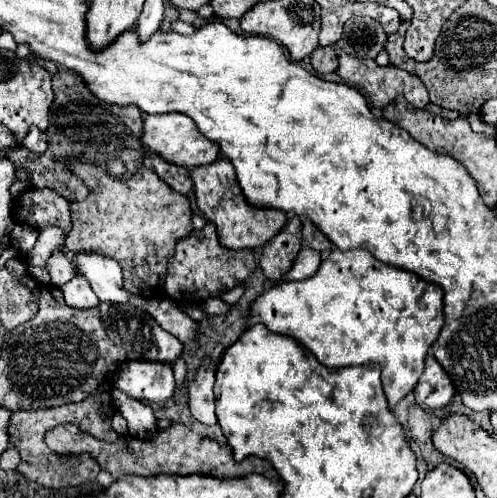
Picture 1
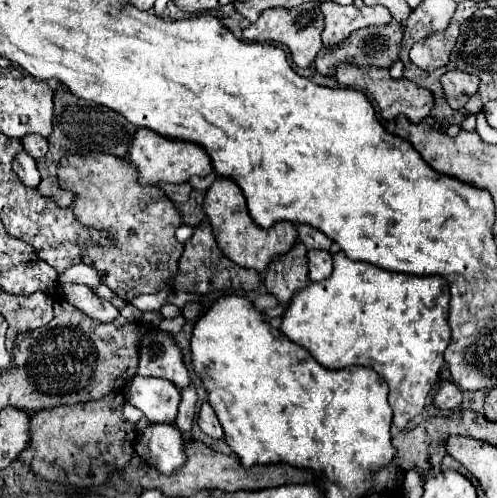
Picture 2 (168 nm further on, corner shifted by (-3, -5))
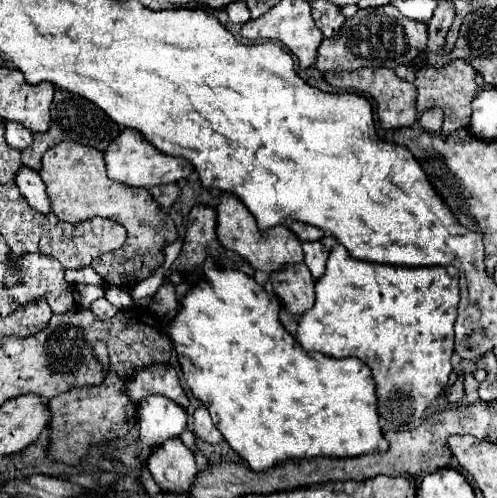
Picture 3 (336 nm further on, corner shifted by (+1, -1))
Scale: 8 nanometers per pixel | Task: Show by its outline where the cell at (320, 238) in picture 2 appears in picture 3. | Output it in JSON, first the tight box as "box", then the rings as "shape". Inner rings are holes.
{"box":[288,221,324,241],"shape":[[[290,221],[288,227],[300,237],[300,241],[320,241],[324,237],[324,231],[318,227],[312,227],[308,223],[298,223],[298,221]]]}

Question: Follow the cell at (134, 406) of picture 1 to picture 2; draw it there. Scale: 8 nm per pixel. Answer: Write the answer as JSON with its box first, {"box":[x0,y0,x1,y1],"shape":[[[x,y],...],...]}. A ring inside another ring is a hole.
{"box":[134,425,186,475],"shape":[[[148,425],[134,443],[136,453],[156,471],[170,475],[186,461],[182,433],[174,425]]]}

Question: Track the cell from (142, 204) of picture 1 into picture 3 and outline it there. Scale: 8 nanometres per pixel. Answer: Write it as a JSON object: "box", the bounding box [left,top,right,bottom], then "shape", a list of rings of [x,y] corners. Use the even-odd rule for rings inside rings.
{"box":[40,141,178,289],"shape":[[[72,141],[58,143],[56,147],[48,149],[42,157],[40,177],[46,185],[50,207],[56,217],[76,223],[100,215],[114,219],[126,227],[128,239],[124,247],[116,253],[106,253],[94,259],[90,265],[108,285],[122,285],[130,289],[136,283],[148,279],[158,267],[162,267],[162,247],[176,241],[178,237],[172,217],[160,209],[160,205],[154,201],[148,189],[132,189],[128,185],[112,181],[106,175],[104,153]]]}

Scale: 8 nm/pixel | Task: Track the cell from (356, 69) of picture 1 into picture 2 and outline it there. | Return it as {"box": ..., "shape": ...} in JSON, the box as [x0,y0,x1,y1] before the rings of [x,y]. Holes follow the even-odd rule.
{"box":[336,63,434,123],"shape":[[[340,63],[336,69],[336,81],[340,83],[340,87],[352,87],[352,89],[358,89],[358,91],[366,93],[368,97],[372,97],[380,109],[380,115],[386,121],[392,121],[392,119],[404,115],[412,123],[420,123],[428,117],[432,103],[434,103],[432,93],[428,93],[428,89],[422,89],[408,79],[392,79],[388,69],[380,69],[380,67],[354,67],[348,63]]]}

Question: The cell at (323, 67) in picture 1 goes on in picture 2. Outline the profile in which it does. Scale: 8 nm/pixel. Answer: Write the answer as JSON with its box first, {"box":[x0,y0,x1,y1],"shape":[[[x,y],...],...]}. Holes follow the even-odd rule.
{"box":[316,21,404,75],"shape":[[[392,21],[388,25],[374,25],[374,27],[364,27],[352,33],[348,39],[344,39],[336,47],[322,47],[320,53],[316,55],[316,71],[320,75],[334,75],[338,63],[350,63],[356,67],[390,67],[394,61],[398,61],[400,45],[402,45],[402,35],[404,27],[400,21]]]}

